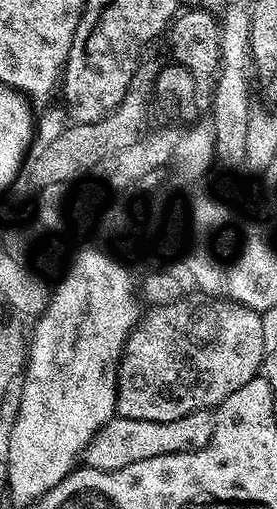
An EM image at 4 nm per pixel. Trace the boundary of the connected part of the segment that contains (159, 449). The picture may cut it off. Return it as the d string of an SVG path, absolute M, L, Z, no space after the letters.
M210 410L195 411L177 421L137 421L118 415L106 423L91 439L83 454L86 466L112 471L125 468L133 461L145 461L149 457L176 455L182 451L201 449L213 437L215 416Z

